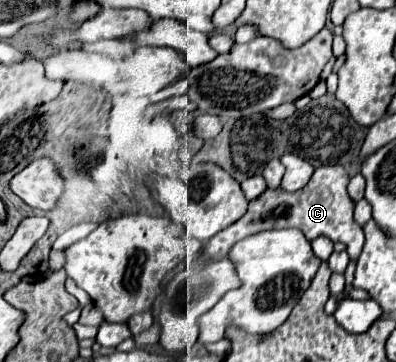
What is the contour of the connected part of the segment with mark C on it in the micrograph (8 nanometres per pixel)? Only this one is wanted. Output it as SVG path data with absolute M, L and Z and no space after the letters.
M321 165L315 169L311 181L301 191L281 191L277 189L265 189L257 199L249 201L247 213L231 223L227 229L219 231L215 237L211 237L199 251L199 255L193 259L195 267L205 267L205 263L213 263L213 259L221 259L221 255L227 255L227 251L241 239L265 231L265 229L285 229L285 227L297 227L303 231L303 235L311 241L315 237L329 237L331 241L341 241L347 245L347 253L352 260L357 261L361 255L361 247L365 245L363 229L353 219L353 199L347 193L349 175L341 165Z

